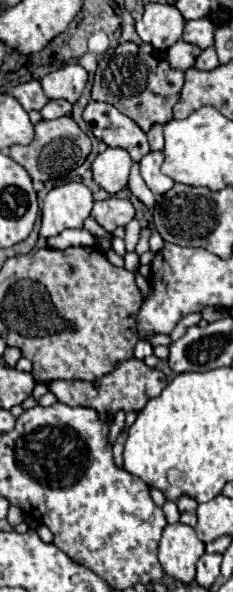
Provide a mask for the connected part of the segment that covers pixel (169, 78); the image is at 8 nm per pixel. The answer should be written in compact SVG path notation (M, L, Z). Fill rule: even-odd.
M105 54L99 60L91 98L115 106L147 132L153 124L167 124L173 120L173 106L179 100L185 72L171 70L167 60L155 60L151 54Z

